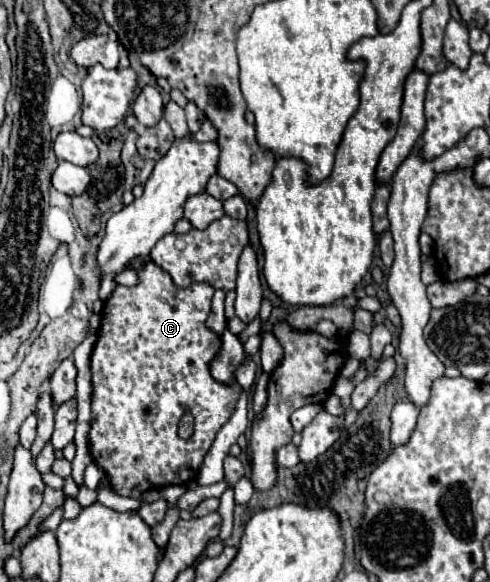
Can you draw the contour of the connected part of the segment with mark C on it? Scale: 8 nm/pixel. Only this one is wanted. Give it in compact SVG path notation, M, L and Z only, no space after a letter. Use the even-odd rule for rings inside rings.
M150 261L150 263L146 263L142 267L142 271L138 271L138 283L134 287L118 285L114 289L112 297L104 305L104 311L102 311L102 329L100 329L100 337L98 337L98 343L96 343L94 353L92 353L92 385L94 385L94 395L92 395L92 429L90 429L90 435L88 437L90 437L90 453L92 453L94 461L96 461L96 465L100 469L104 469L104 473L112 479L112 485L114 485L114 489L116 489L118 495L142 497L148 489L160 489L160 487L174 485L174 483L180 483L180 481L184 481L184 485L190 483L190 481L196 481L198 469L202 465L202 459L208 453L210 445L214 443L216 433L220 431L220 427L234 413L234 407L238 403L238 397L240 397L242 387L238 383L234 383L234 385L216 383L212 379L210 371L208 371L210 361L216 357L216 353L220 349L220 337L214 335L206 327L206 317L210 313L212 295L214 295L214 287L212 285L206 285L206 283L198 283L198 285L192 285L188 289L180 289L180 287L172 285L170 275L166 271L162 271L156 263ZM186 409L190 409L192 415L194 415L194 433L192 433L190 439L180 439L176 435L176 429L178 429L178 421L180 421L180 417L184 415Z

